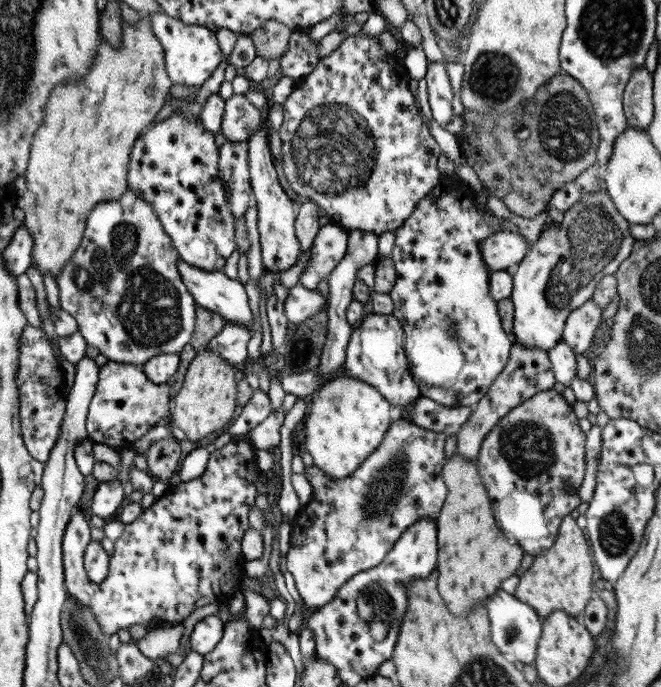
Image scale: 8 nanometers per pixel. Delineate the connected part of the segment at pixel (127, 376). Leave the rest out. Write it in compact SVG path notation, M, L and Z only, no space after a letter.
M109 361L101 366L97 387L89 404L85 424L87 433L93 440L110 444L115 449L128 446L158 422L169 421L169 408L173 404L169 401L169 392L167 383L154 384L141 366Z

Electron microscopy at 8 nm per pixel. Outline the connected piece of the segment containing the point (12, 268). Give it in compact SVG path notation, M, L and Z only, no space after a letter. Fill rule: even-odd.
M20 225L12 235L9 245L1 252L5 267L15 278L26 273L32 263L34 241L29 230Z

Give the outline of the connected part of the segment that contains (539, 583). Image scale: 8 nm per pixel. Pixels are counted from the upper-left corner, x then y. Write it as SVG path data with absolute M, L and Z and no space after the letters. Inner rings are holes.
M568 515L562 519L556 542L548 550L535 556L532 566L518 581L513 595L534 608L542 619L547 618L552 611L564 611L570 616L580 618L587 602L594 596L594 565L584 530L577 526L576 519Z

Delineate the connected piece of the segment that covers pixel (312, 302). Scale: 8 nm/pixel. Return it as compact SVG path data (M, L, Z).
M302 284L289 288L288 297L284 302L287 319L298 324L304 322L309 316L316 314L327 306L327 290L325 288L312 292Z

